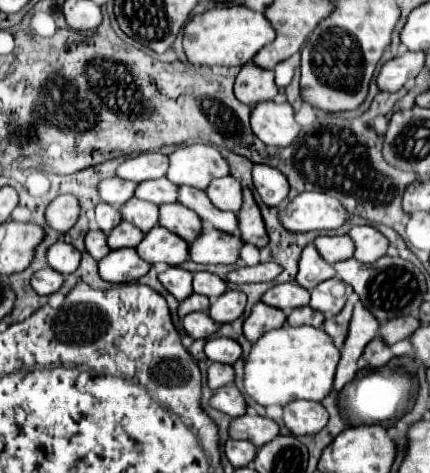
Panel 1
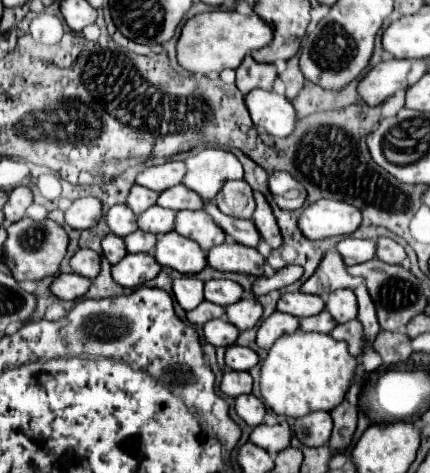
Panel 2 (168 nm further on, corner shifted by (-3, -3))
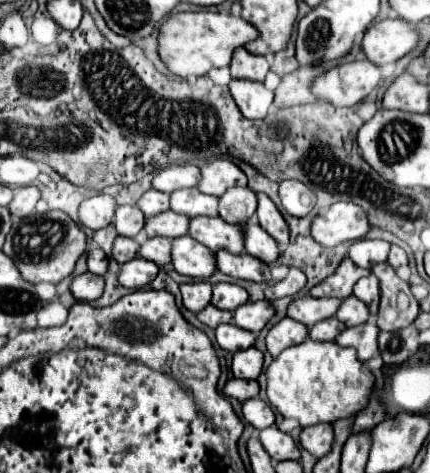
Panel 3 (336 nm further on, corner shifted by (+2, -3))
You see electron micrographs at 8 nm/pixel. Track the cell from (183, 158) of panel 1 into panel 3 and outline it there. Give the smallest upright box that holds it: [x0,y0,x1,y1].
[197,156,247,196]

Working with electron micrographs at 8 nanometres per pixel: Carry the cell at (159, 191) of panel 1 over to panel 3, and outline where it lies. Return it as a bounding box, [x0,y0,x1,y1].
[169,188,217,216]

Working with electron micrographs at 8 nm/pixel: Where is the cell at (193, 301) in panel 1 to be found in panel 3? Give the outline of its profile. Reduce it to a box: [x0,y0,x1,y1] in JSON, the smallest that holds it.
[197,306,233,328]

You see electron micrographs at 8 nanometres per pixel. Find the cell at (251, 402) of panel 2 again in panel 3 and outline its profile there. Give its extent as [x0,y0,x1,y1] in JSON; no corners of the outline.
[243,398,275,430]

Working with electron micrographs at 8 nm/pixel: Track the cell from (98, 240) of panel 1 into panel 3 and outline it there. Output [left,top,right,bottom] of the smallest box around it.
[111,236,139,264]

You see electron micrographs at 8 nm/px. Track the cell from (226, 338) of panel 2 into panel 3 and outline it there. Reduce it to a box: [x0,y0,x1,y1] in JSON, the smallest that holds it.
[215,324,257,352]

